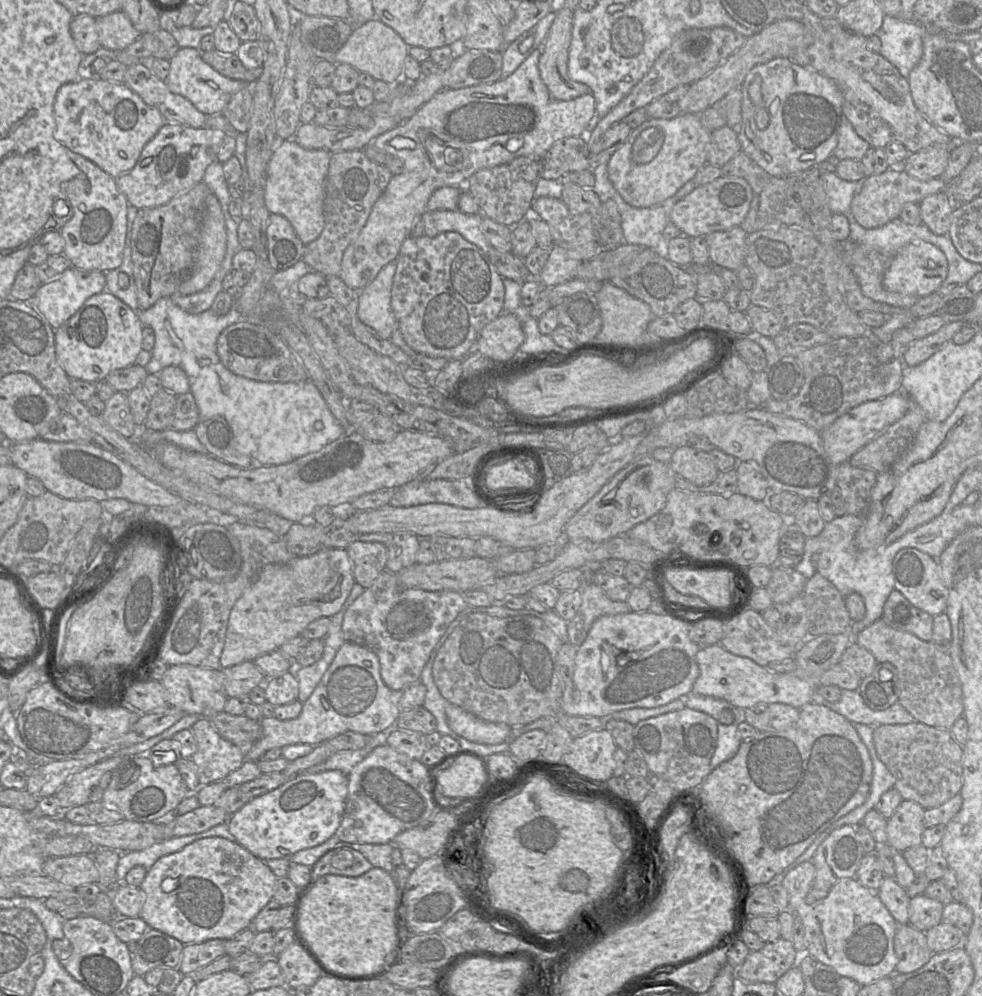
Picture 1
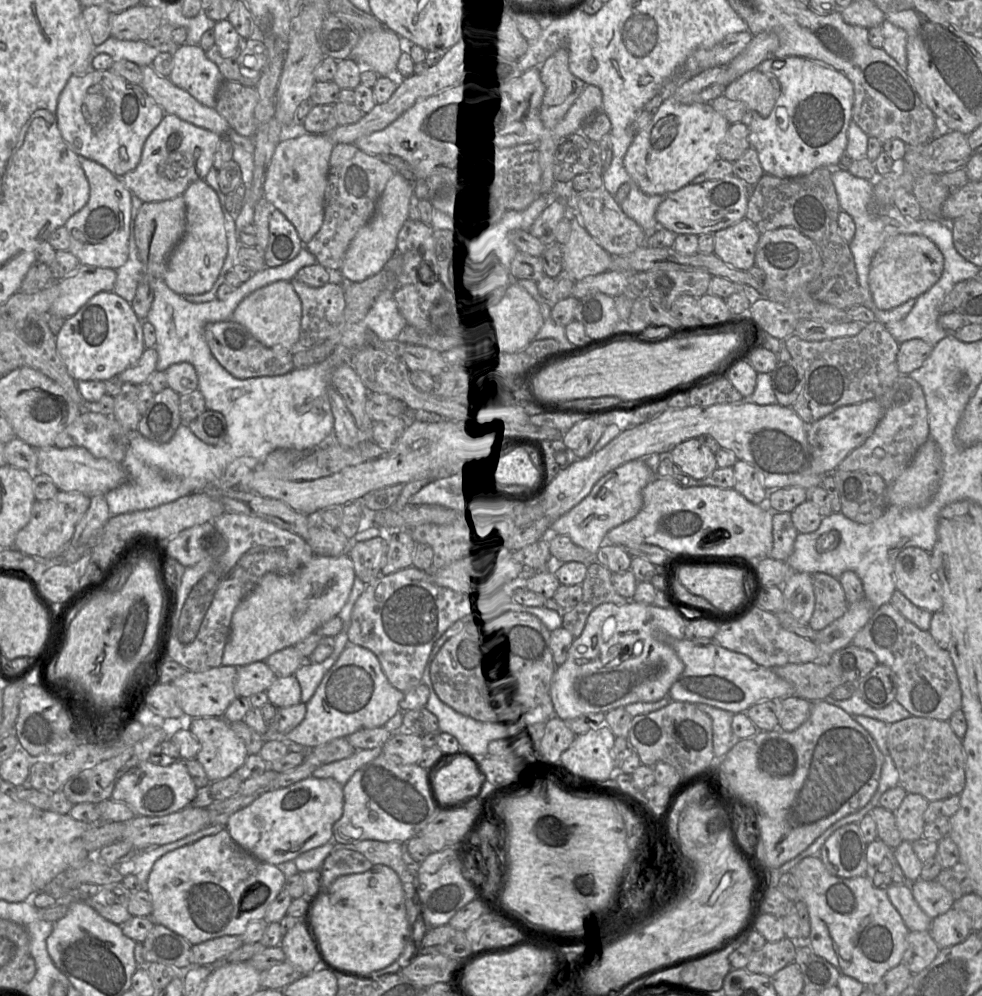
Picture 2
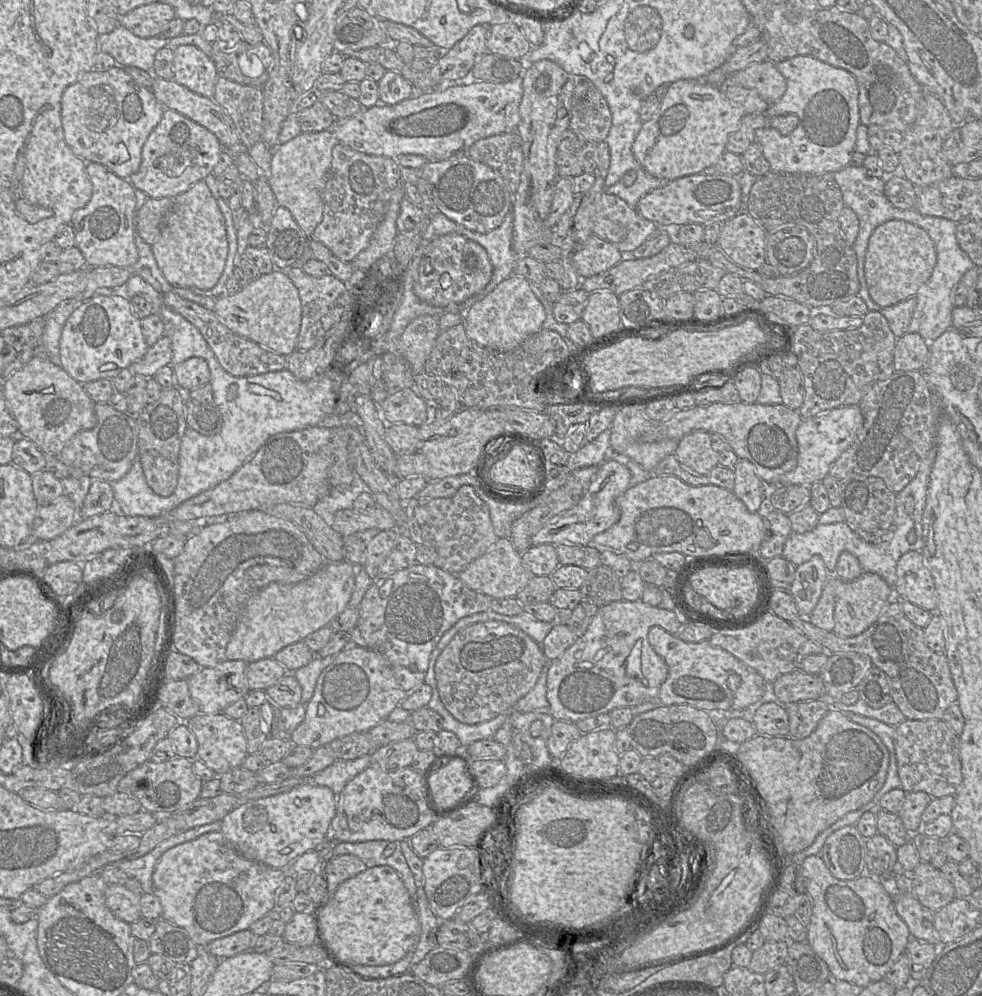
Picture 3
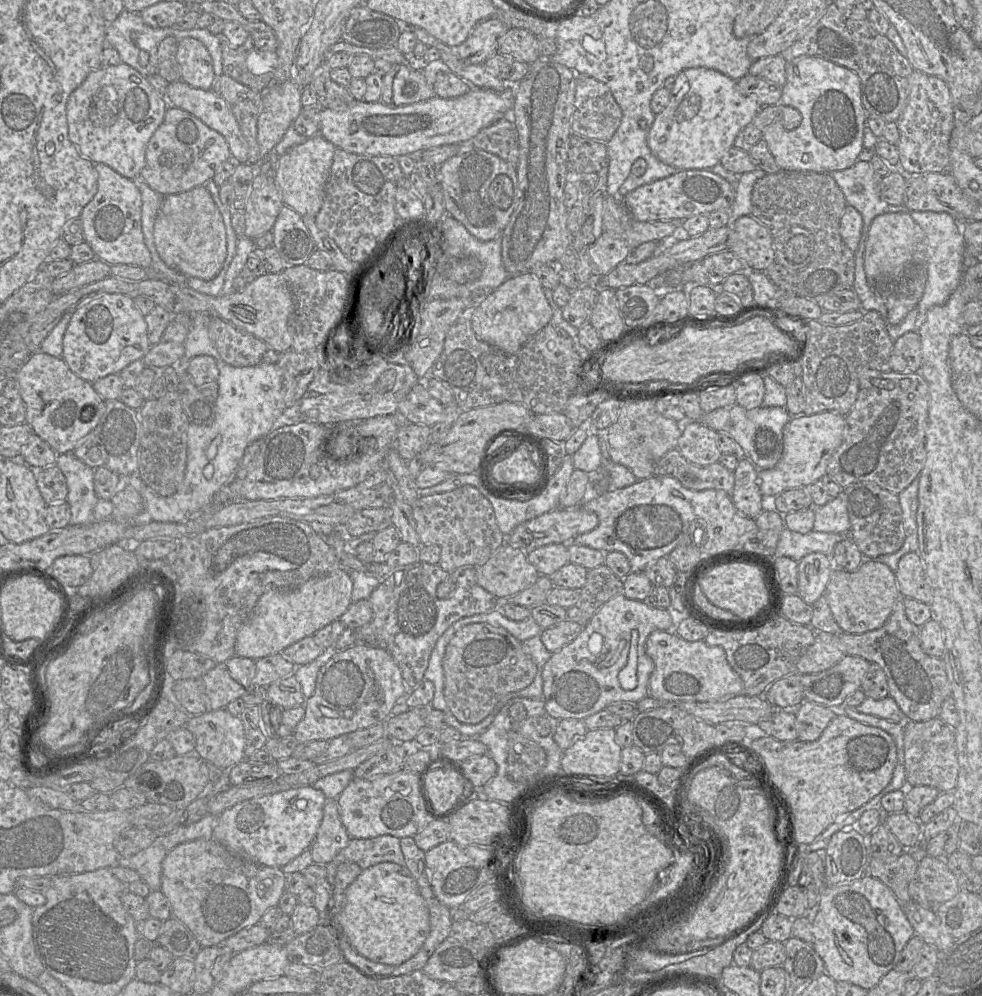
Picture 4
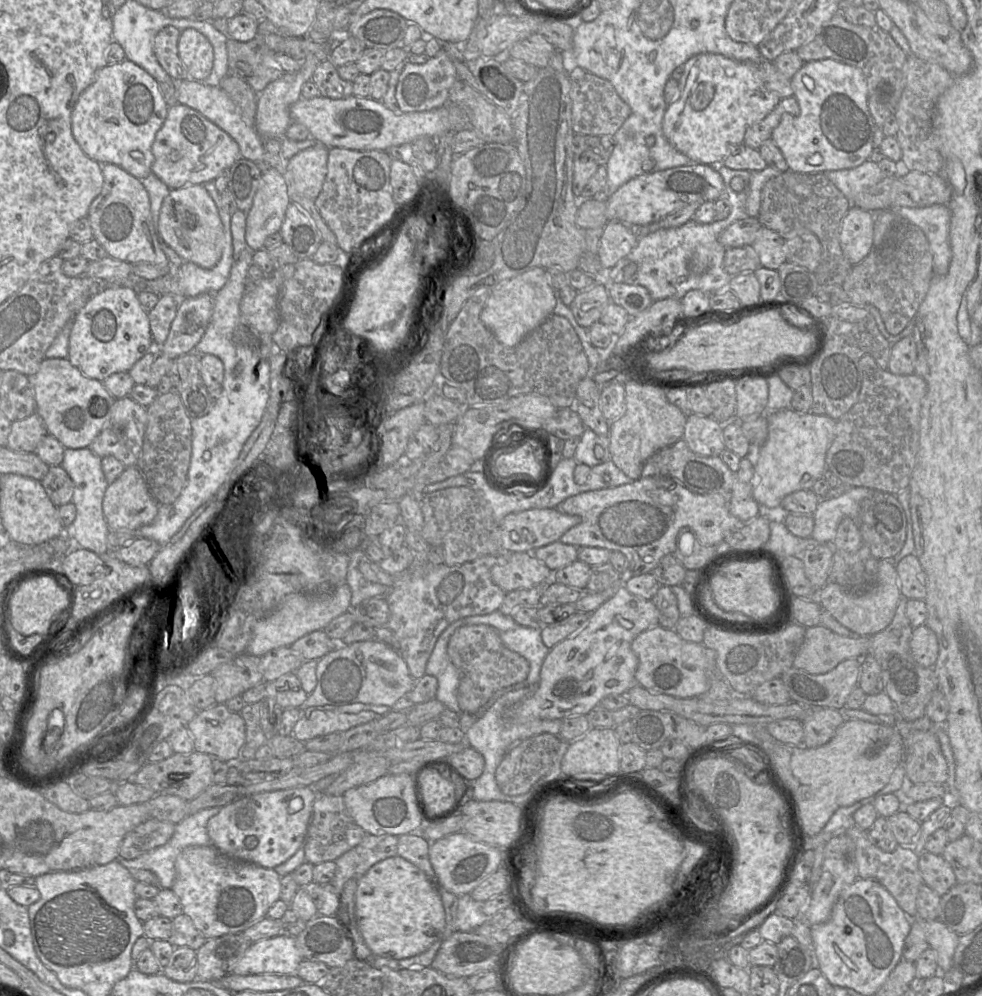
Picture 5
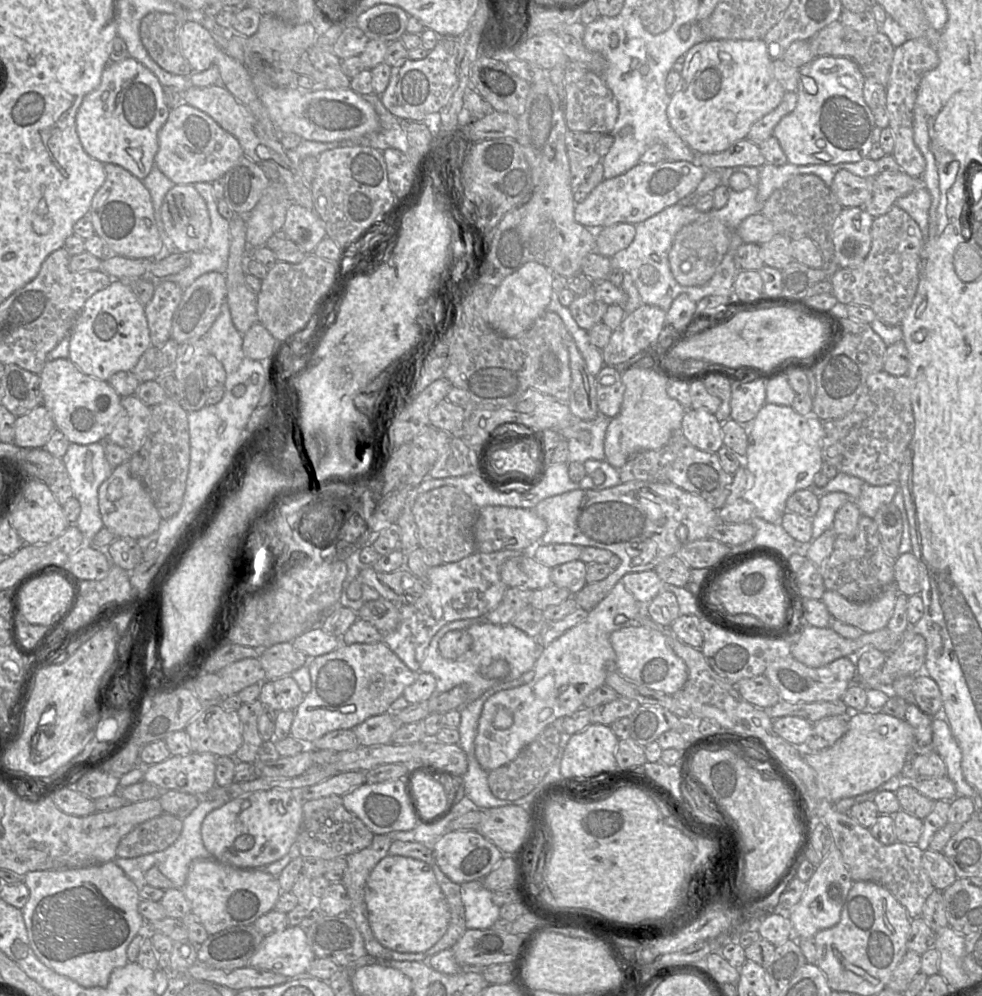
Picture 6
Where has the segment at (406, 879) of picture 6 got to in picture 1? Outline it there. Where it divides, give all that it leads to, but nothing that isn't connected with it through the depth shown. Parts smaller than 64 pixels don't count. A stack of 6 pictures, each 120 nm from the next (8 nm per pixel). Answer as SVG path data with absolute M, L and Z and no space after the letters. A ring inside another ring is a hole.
M372 867L355 877L321 876L300 901L299 938L333 972L351 976L373 973L390 960L396 945L396 901L397 887L384 869Z

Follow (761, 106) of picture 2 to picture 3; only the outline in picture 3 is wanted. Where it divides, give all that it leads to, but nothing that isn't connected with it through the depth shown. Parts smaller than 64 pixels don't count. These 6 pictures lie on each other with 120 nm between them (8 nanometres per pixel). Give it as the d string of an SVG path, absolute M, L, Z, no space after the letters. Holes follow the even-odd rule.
M770 60L732 73L725 81L725 87L729 85L754 89L769 106L776 103L786 90L785 78Z

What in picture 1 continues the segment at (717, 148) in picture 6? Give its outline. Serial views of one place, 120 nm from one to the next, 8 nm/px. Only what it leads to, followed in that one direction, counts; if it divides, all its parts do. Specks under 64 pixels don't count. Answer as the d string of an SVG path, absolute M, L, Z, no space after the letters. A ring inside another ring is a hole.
M681 113L670 119L647 119L632 130L625 143L610 157L607 163L609 179L629 205L647 208L659 204L673 196L689 180L693 180L695 174L707 163L710 138L711 132L703 127L696 114Z

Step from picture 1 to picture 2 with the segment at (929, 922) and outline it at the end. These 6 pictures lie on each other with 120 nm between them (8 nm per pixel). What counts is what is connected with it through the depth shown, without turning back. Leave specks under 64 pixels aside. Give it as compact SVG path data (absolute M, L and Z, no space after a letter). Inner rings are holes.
M919 878L912 883L911 892L919 907L931 919L947 912L955 902L951 893L936 880Z

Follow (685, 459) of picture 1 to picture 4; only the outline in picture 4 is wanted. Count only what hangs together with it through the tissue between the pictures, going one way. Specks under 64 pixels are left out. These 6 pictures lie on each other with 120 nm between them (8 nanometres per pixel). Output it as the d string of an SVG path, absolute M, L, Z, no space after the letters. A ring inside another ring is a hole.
M689 420L683 424L677 449L693 464L710 465L718 462L722 455L717 437L718 432L701 420Z

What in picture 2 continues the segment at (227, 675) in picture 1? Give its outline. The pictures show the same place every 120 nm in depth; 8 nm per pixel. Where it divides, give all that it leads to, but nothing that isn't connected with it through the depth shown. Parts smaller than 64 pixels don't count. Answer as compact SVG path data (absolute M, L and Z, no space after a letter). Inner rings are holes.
M256 661L237 667L235 678L236 696L250 697L257 692L266 692L277 678L265 661Z

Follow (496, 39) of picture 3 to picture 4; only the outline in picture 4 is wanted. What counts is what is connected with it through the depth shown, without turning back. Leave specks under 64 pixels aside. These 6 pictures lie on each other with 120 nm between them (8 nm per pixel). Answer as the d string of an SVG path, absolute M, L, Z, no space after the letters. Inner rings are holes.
M509 28L498 39L497 53L530 65L540 58L539 42L533 33L525 29Z

